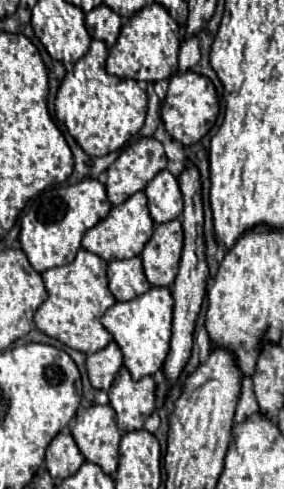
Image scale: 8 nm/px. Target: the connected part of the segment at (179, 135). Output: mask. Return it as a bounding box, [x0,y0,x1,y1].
[160,70,220,146]

